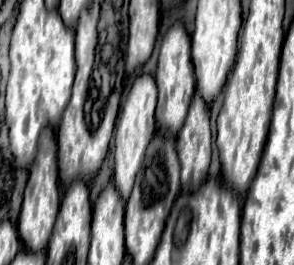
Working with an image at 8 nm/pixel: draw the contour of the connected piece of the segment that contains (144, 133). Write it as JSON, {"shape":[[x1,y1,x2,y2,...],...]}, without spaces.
{"shape":[[141,75,135,79,135,83,131,85,131,91,121,107,121,115,119,115,119,125,115,131,115,175,113,175,113,183,117,187,117,191,121,193,123,201,129,199,133,183,135,183,135,175,143,165,145,159,145,151,147,145,151,143,157,125,155,125,155,105,157,105,157,85,155,79,151,75]]}

